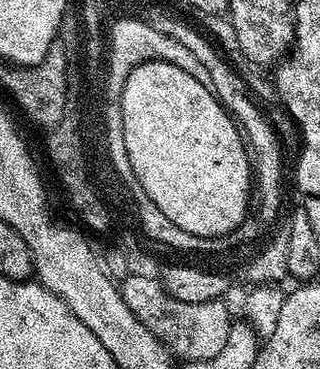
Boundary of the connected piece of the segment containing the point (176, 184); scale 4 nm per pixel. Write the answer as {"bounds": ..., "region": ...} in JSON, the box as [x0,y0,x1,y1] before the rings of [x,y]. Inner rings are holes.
{"bounds":[121,59,251,238],"region":[[[153,59],[136,65],[131,70],[126,85],[123,86],[121,106],[123,114],[123,140],[127,146],[127,158],[131,162],[131,170],[139,182],[141,191],[149,195],[151,202],[155,202],[155,206],[159,206],[159,210],[163,214],[167,214],[167,218],[171,218],[171,222],[175,222],[175,226],[179,226],[179,230],[187,230],[187,234],[225,238],[228,232],[235,231],[244,222],[245,215],[249,212],[249,200],[251,201],[251,165],[248,154],[245,152],[245,142],[240,127],[235,123],[227,109],[222,106],[220,100],[213,95],[210,85],[204,79],[191,75],[188,68],[181,68],[178,65],[173,65],[171,62]]]}

